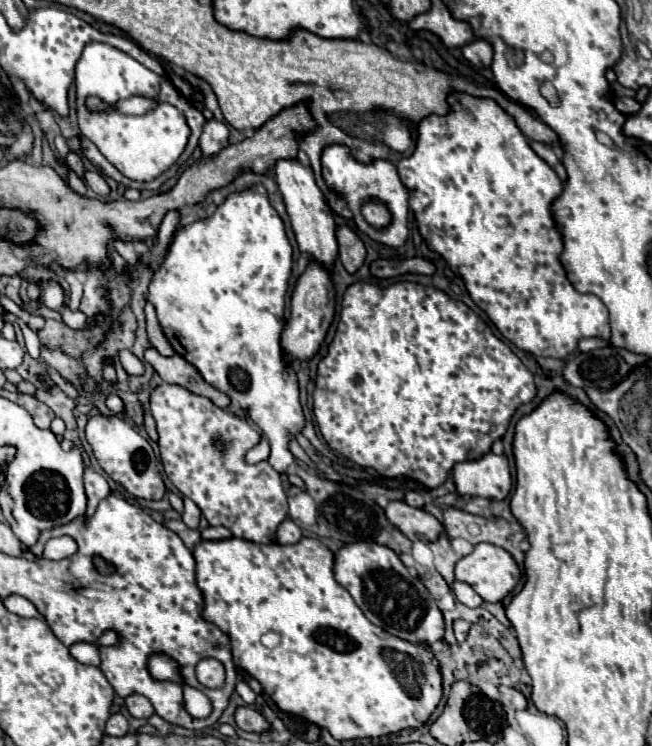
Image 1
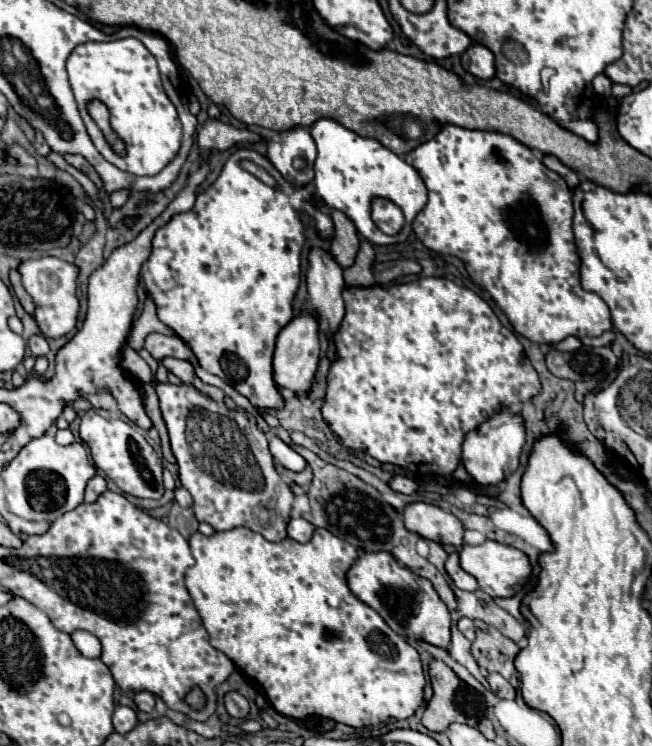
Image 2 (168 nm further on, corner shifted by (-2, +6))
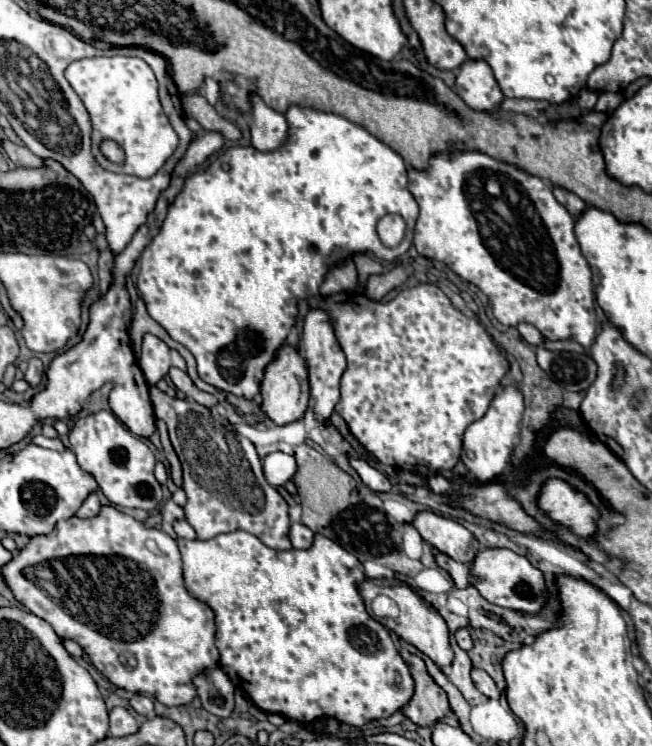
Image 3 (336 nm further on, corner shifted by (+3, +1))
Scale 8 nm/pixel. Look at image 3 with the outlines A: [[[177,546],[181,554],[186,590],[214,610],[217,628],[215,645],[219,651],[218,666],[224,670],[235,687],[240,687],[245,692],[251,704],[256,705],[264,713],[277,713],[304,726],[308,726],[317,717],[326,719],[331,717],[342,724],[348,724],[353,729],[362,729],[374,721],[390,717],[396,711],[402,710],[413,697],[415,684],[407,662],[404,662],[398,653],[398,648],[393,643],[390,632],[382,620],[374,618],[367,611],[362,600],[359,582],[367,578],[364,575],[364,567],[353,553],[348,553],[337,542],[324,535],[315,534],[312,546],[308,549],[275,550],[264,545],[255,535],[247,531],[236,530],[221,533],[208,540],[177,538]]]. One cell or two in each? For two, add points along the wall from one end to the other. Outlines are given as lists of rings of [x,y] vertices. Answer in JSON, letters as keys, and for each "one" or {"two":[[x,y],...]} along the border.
{"A":"one"}

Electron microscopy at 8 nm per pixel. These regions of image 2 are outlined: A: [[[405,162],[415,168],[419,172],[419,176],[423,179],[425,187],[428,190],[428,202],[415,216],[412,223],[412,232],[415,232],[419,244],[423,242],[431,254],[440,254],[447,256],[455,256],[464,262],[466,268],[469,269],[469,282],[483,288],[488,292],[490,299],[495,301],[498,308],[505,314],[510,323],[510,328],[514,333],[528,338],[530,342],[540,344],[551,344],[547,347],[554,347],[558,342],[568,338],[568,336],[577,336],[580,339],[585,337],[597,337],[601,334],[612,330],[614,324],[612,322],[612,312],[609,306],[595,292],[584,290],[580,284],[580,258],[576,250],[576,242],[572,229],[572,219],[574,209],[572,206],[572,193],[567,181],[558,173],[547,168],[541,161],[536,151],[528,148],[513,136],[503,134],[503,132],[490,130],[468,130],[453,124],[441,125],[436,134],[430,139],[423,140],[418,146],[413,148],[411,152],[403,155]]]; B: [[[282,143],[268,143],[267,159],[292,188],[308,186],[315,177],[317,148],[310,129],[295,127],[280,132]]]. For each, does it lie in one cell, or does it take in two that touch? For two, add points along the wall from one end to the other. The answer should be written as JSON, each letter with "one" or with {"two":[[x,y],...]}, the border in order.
{"A":"one","B":"one"}

